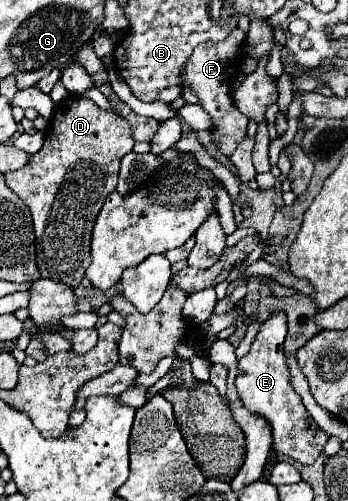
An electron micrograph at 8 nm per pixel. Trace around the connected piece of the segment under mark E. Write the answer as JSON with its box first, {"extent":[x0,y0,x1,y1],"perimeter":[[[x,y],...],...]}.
{"extent":[235,310,329,464],"perimeter":[[[277,310],[269,320],[261,324],[251,350],[243,358],[239,358],[239,374],[235,378],[235,388],[251,412],[269,420],[273,428],[273,448],[277,452],[291,456],[299,464],[313,464],[329,436],[313,422],[313,418],[301,402],[301,396],[291,386],[291,372],[285,364],[283,354],[285,334],[287,316],[285,312]]]}

